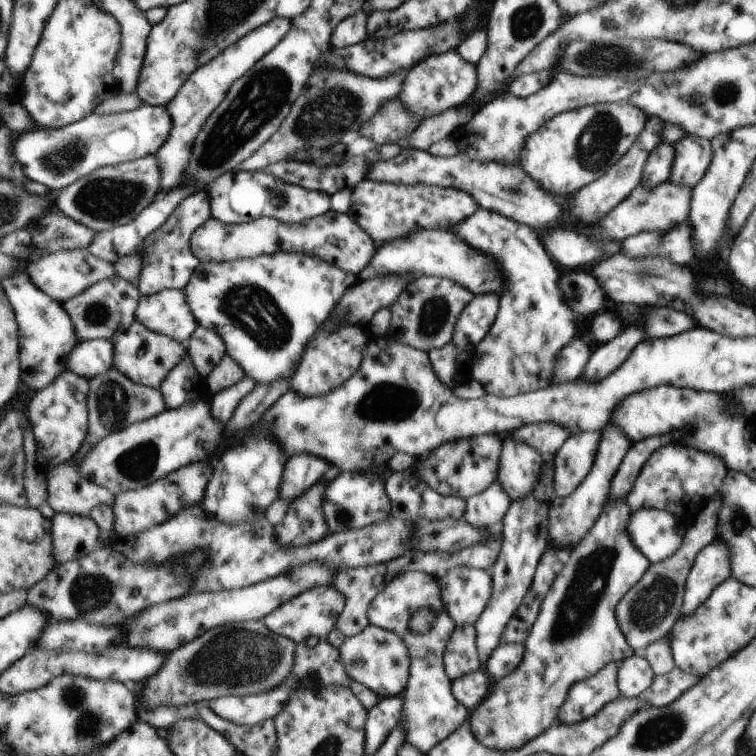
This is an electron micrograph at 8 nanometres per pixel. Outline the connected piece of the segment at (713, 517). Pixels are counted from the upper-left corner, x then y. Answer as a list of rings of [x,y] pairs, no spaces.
[[[722,494],[714,495],[694,520],[687,523],[685,542],[677,553],[665,561],[650,566],[650,574],[646,574],[646,578],[642,578],[642,582],[638,581],[638,586],[634,585],[634,590],[629,590],[630,594],[622,598],[622,606],[618,606],[617,621],[622,622],[622,631],[634,652],[642,653],[653,642],[664,640],[679,620],[684,604],[686,578],[689,578],[690,570],[701,550],[718,538],[720,506],[722,506]]]

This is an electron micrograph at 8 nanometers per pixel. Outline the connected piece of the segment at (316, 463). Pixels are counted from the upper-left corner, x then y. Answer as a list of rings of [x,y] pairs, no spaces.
[[[295,454],[286,462],[279,498],[291,503],[304,496],[313,485],[323,479],[329,467],[326,460],[316,456]]]

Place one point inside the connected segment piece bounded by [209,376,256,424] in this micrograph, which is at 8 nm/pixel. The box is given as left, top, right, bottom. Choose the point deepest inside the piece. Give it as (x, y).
(224, 403)

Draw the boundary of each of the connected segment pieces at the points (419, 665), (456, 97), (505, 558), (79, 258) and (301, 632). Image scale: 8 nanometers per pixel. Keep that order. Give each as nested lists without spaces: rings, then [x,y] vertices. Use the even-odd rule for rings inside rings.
[[[406,571],[396,575],[368,607],[369,624],[396,632],[408,650],[409,682],[402,694],[401,721],[404,724],[405,743],[411,744],[422,754],[428,754],[434,746],[440,745],[468,722],[468,710],[453,694],[445,670],[445,651],[456,624],[450,618],[441,594],[441,584],[434,576],[426,572]]]
[[[457,50],[429,55],[413,65],[406,74],[405,85],[397,96],[412,116],[434,117],[445,110],[457,108],[470,100],[478,86],[477,66],[466,62]]]
[[[532,494],[526,498],[512,501],[505,521],[500,525],[502,530],[502,550],[496,564],[492,566],[492,596],[480,618],[475,622],[477,631],[477,650],[480,652],[481,664],[486,664],[494,649],[501,643],[506,624],[512,620],[514,612],[530,588],[533,576],[542,554],[548,546],[548,508],[549,504],[534,498]]]
[[[91,249],[84,250],[67,250],[57,253],[50,253],[48,256],[33,252],[28,260],[27,271],[33,278],[33,281],[47,292],[56,301],[62,303],[72,300],[74,296],[78,296],[92,288],[94,284],[112,278],[115,275],[114,265],[108,260],[98,258]]]
[[[331,584],[316,586],[288,602],[284,602],[273,613],[267,614],[263,621],[270,630],[277,632],[279,635],[285,635],[286,638],[293,640],[295,643],[304,643],[310,636],[316,636],[320,639],[327,638],[328,633],[335,626],[335,620],[338,620],[338,616],[342,614],[345,602],[345,595]]]

